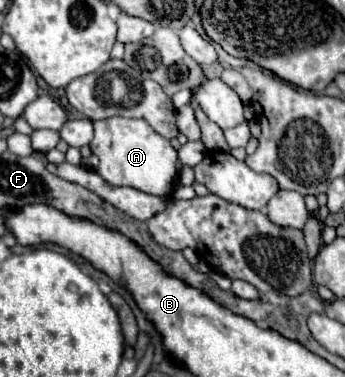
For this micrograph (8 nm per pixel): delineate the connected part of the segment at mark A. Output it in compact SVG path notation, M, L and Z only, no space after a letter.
M106 117L92 121L94 139L90 143L92 153L100 159L98 175L114 187L134 187L138 191L170 199L176 187L176 159L178 153L172 149L168 139L158 135L144 119Z

